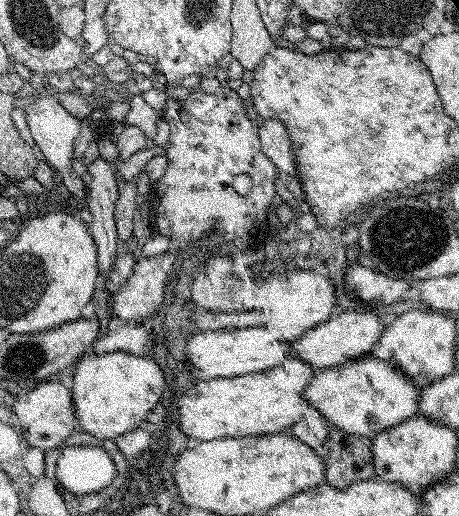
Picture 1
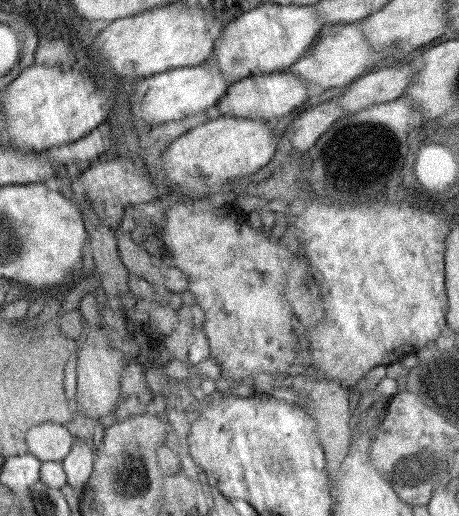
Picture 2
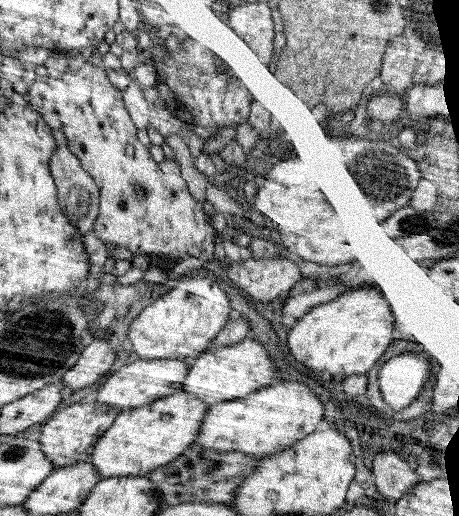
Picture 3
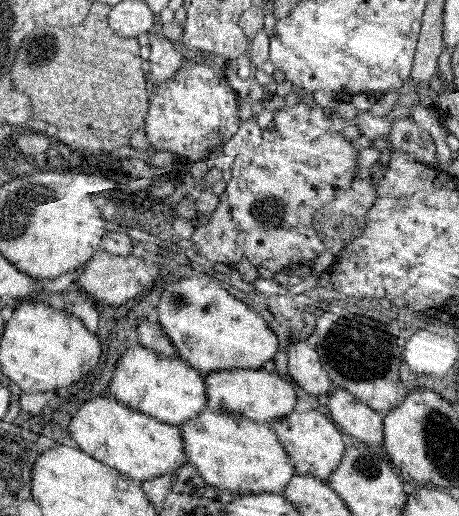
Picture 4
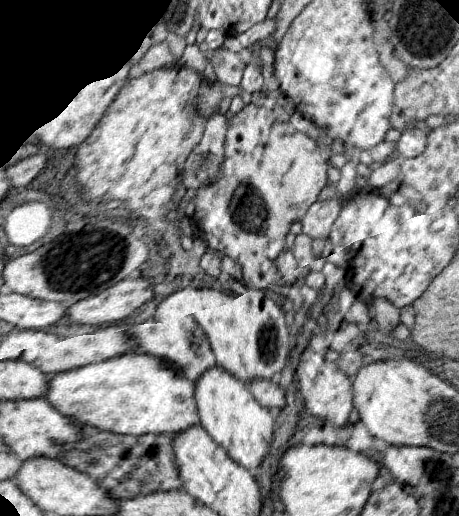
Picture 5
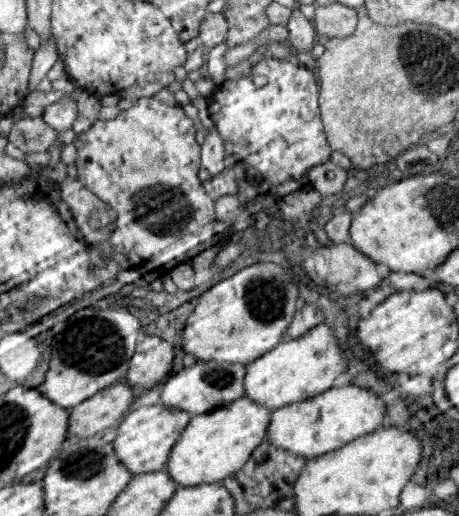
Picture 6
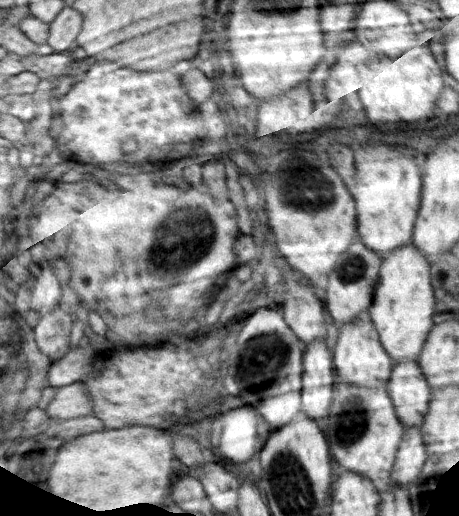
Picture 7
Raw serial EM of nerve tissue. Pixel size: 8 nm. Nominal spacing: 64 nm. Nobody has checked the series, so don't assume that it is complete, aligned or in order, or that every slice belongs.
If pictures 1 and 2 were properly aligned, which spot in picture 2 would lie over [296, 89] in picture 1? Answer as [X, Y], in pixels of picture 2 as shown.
[345, 338]

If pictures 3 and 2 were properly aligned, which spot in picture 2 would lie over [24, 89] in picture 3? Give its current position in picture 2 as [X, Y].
[306, 370]

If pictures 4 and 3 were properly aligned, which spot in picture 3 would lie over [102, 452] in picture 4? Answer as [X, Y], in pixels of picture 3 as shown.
[299, 428]

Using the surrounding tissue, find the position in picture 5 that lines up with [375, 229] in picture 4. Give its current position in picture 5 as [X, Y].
[187, 149]

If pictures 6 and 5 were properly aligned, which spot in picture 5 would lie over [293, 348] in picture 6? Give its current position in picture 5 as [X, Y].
[252, 403]

